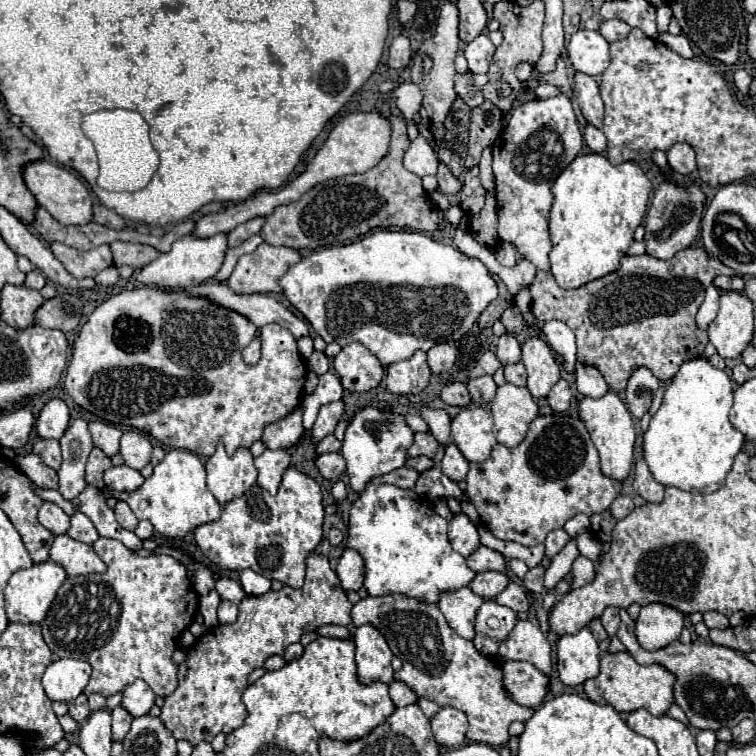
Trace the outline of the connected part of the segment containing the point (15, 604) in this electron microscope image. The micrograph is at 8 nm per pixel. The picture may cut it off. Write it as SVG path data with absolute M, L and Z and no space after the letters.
M45 561L45 563L37 563L29 569L21 569L15 571L5 587L5 611L7 611L7 619L11 623L41 623L57 595L57 589L63 585L63 581L67 579L65 571L61 565L53 563L53 561Z

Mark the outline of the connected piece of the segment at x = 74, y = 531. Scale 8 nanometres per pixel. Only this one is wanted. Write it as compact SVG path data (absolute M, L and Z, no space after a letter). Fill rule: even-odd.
M77 512L71 516L69 535L73 539L83 539L83 537L87 535L89 545L99 539L99 533L97 533L95 525L91 523L89 517L85 517L81 512ZM87 521L89 521L89 523L87 523Z

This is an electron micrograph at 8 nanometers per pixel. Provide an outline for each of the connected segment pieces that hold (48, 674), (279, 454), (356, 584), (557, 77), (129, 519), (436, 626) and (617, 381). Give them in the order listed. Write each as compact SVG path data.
M57 659L41 677L45 695L51 701L69 703L77 699L91 677L91 667L79 659Z
M265 449L265 453L255 459L255 465L259 471L257 485L261 489L267 489L271 495L275 495L281 483L281 475L289 467L289 463L291 463L291 455L287 451Z
M345 549L337 569L335 569L343 591L359 591L363 585L363 575L361 575L361 555L353 549Z
M559 59L559 61L557 61L557 69L555 69L555 71L545 73L545 75L541 75L539 79L541 79L541 81L545 81L545 83L555 85L555 87L557 87L563 95L567 95L567 97L571 97L571 95L573 95L571 83L569 83L569 79L567 79L567 67L565 67L565 61L563 61L563 59Z
M119 501L117 507L115 507L115 517L117 517L117 523L127 529L127 531L135 531L137 529L137 517L133 515L133 511L129 509L129 505L125 501Z
M399 593L365 597L353 605L351 621L355 627L369 623L385 633L389 649L403 661L401 671L395 673L397 681L409 685L417 697L435 701L439 707L451 705L467 715L469 741L501 747L509 741L507 727L513 721L527 721L533 715L535 709L521 707L505 695L505 689L501 687L501 665L485 659L471 641L459 637L437 605L427 605Z
M695 247L683 249L673 259L667 261L651 257L647 253L641 257L625 255L617 271L601 279L595 279L579 289L561 289L549 271L537 271L537 277L529 287L531 315L539 323L559 319L565 325L569 325L569 329L577 337L577 361L583 365L597 367L605 377L607 385L611 387L611 391L621 395L625 391L629 375L639 365L649 367L657 379L665 381L673 377L685 361L703 355L703 349L709 343L709 339L707 339L707 331L701 331L695 325L695 313L697 313L695 309L701 307L703 303L703 297L699 295L703 295L703 291L713 283L717 275L733 277L741 273L725 267L719 259L707 255L705 249L695 249Z

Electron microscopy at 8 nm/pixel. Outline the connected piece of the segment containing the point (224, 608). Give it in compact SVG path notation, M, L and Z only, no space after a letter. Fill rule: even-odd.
M221 601L219 609L217 609L219 623L235 623L235 621L237 621L237 615L239 615L239 609L237 609L237 605L235 605L235 603Z

